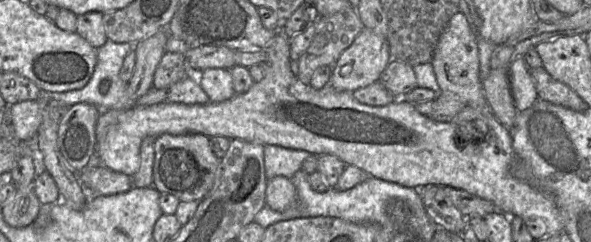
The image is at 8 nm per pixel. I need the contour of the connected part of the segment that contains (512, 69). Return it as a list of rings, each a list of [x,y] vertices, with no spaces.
[[[523,57],[509,66],[509,79],[512,96],[518,112],[531,107],[538,99],[534,81]]]

